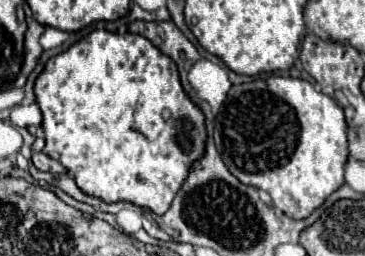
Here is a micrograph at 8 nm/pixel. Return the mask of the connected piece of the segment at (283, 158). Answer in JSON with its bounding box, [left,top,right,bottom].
[214,75,348,219]

